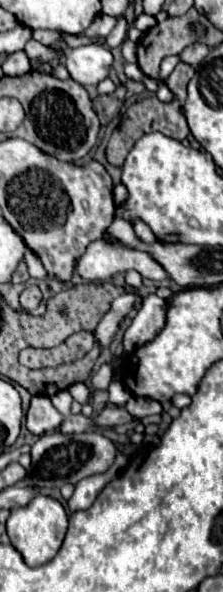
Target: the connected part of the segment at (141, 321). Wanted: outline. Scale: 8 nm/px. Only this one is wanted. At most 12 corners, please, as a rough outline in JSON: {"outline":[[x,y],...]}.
{"outline":[[147,295],[123,335],[125,353],[163,327],[167,301]]}

